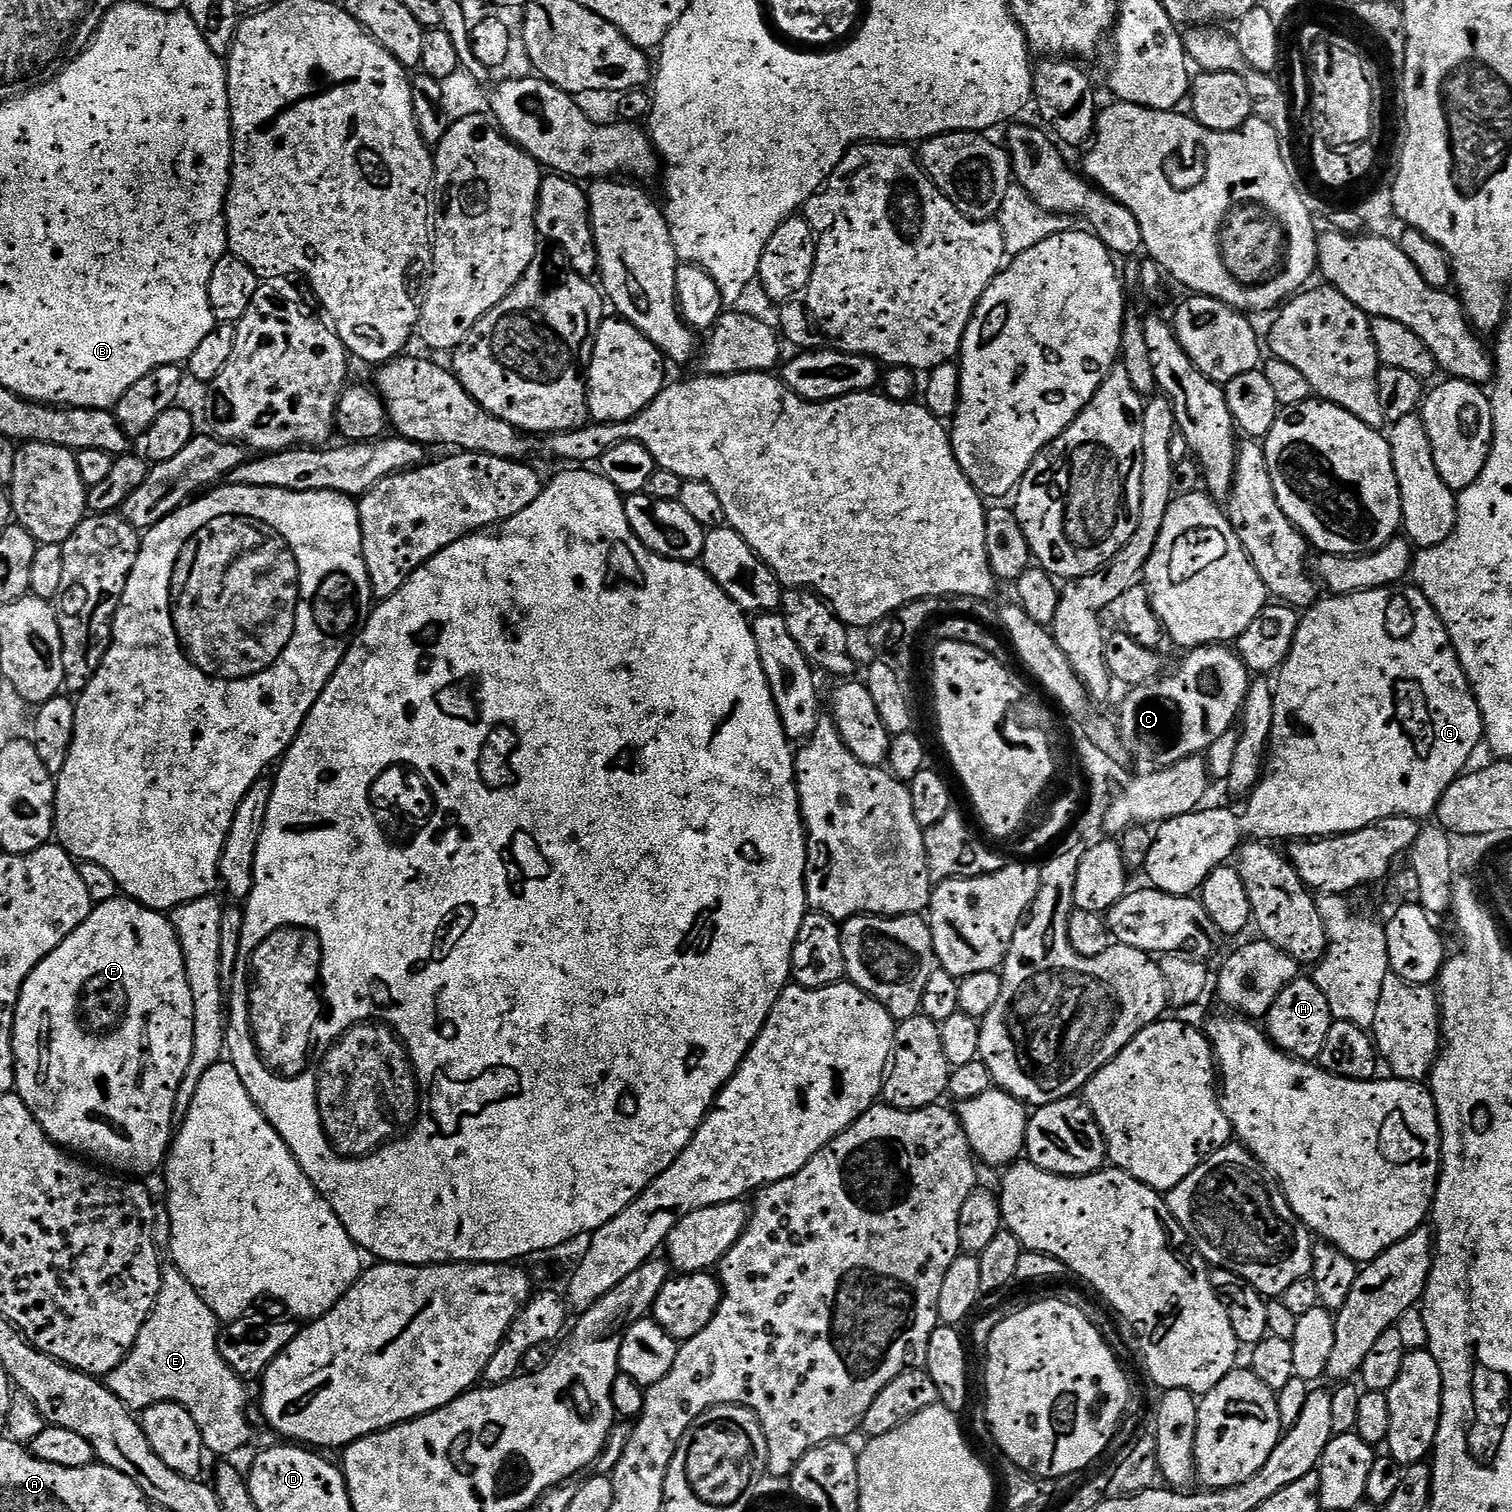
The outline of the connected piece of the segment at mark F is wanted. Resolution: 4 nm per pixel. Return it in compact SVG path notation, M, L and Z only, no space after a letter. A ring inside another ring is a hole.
M127 898L95 905L86 922L82 922L82 926L78 926L74 934L66 937L26 978L18 998L12 1035L16 1055L15 1091L24 1099L45 1134L54 1144L59 1144L65 1150L91 1158L97 1165L107 1166L117 1173L131 1174L136 1178L150 1175L156 1167L157 1171L165 1163L174 1139L172 1115L174 1102L178 1098L178 1086L182 1086L182 1078L186 1078L186 1069L190 1067L190 1054L194 1054L194 998L190 994L188 961L180 945L175 923L164 916L167 915L163 911L148 908L137 900ZM84 980L88 980L88 1036L80 1036L80 1028L76 1028L76 988L80 988Z

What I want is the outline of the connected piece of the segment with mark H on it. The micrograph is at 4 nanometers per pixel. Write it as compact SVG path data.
M1298 978L1270 1006L1266 1017L1266 1031L1269 1040L1287 1056L1309 1062L1319 1061L1322 1046L1326 1046L1326 1034L1330 1034L1333 1017L1330 1002L1312 978Z

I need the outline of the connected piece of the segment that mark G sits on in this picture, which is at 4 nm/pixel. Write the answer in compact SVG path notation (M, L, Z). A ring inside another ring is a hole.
M1392 586L1370 589L1368 591L1354 591L1347 595L1329 595L1312 605L1300 617L1300 625L1296 631L1296 637L1292 643L1292 649L1288 652L1283 664L1278 669L1280 681L1275 681L1274 691L1274 726L1272 727L1272 743L1270 755L1266 760L1266 771L1261 775L1260 783L1252 789L1252 824L1241 818L1228 808L1202 808L1188 815L1180 815L1178 818L1163 821L1155 831L1154 842L1148 852L1146 860L1146 873L1150 878L1149 883L1159 889L1160 892L1174 894L1175 896L1193 895L1203 887L1205 878L1214 869L1225 865L1231 855L1237 853L1243 838L1244 830L1253 826L1249 836L1258 842L1268 842L1277 836L1287 842L1299 842L1301 840L1314 840L1325 836L1341 836L1354 830L1362 830L1366 826L1376 824L1379 820L1385 820L1391 816L1420 816L1431 817L1436 807L1440 805L1440 799L1446 794L1446 790L1469 767L1472 755L1476 747L1481 747L1484 735L1484 719L1480 713L1480 707L1476 696L1472 693L1470 682L1466 678L1464 668L1456 657L1448 639L1448 631L1438 618L1434 606L1414 586L1408 586L1405 592L1395 592Z

